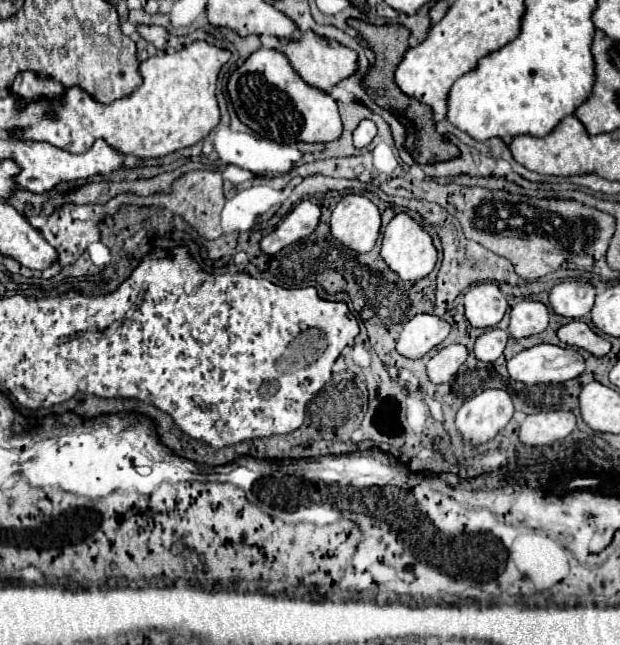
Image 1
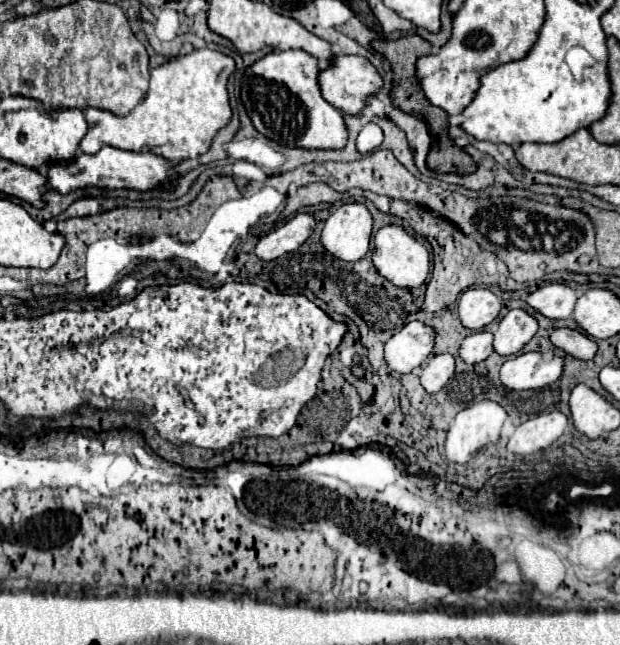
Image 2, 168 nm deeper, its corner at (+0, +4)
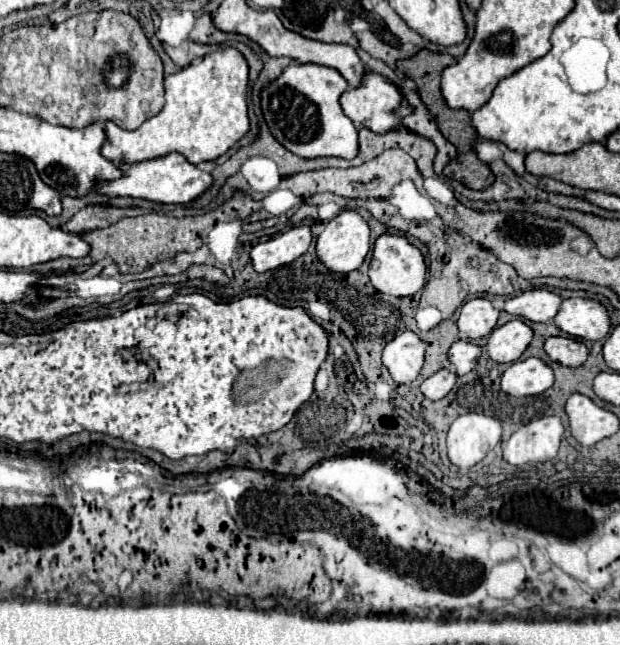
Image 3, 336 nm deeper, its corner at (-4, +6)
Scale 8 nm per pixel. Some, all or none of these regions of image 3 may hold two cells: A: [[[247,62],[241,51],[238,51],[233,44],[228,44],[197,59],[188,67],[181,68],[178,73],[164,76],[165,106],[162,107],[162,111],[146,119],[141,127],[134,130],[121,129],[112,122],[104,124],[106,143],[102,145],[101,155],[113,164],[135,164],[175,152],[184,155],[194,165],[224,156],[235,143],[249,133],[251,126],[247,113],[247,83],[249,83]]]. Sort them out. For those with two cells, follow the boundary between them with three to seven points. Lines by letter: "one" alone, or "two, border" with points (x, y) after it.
A: one

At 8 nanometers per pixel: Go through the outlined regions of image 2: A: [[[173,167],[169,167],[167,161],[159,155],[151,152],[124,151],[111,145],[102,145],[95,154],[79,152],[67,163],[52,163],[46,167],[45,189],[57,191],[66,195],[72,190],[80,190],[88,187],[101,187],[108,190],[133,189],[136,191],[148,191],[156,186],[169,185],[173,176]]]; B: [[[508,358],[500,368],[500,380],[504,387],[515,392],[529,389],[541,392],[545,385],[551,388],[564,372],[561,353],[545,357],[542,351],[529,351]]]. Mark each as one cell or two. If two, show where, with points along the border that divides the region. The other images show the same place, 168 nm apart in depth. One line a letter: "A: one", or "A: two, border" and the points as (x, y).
A: one
B: one

